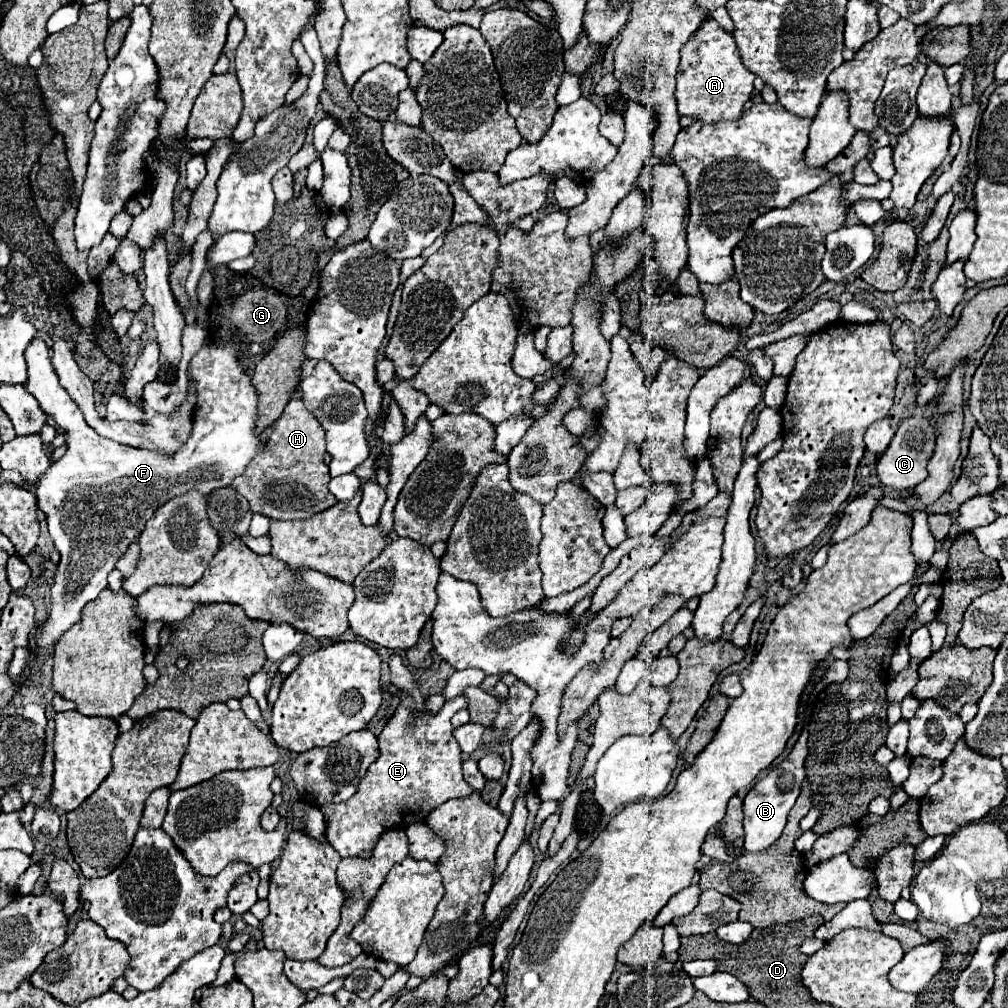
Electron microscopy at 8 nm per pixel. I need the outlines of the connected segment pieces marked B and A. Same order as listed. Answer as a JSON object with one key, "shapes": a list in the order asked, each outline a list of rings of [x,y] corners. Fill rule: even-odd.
{"shapes":[[[[801,737],[801,741],[795,743],[795,747],[791,749],[789,757],[783,759],[777,767],[773,767],[767,777],[763,777],[761,781],[757,781],[755,787],[743,799],[743,813],[745,813],[745,819],[743,819],[745,851],[751,851],[751,853],[765,851],[783,833],[785,823],[787,823],[789,809],[795,805],[795,799],[799,797],[801,781],[805,779],[805,767],[803,767],[805,757],[807,757],[807,737]]],[[[707,19],[681,49],[675,89],[679,115],[695,115],[705,123],[737,119],[753,93],[753,81],[755,75],[741,63],[733,35],[723,31],[715,19]]]]}

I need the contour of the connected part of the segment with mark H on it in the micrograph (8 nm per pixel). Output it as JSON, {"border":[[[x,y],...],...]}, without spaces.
{"border":[[[291,399],[283,415],[265,433],[267,447],[259,453],[239,475],[231,487],[237,489],[251,505],[253,513],[271,519],[309,519],[333,503],[335,495],[329,491],[329,467],[325,465],[325,431],[321,423],[305,409],[301,399]]]}

